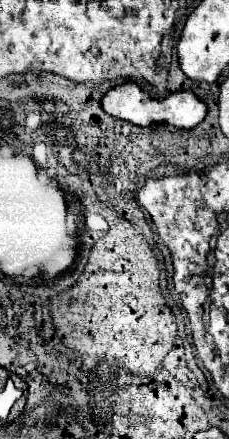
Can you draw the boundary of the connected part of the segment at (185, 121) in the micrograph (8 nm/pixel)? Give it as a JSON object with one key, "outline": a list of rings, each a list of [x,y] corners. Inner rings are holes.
{"outline":[[[124,82],[116,88],[112,88],[104,98],[102,98],[102,106],[104,112],[114,116],[114,118],[122,118],[126,122],[132,122],[136,126],[150,126],[150,124],[170,124],[176,128],[184,128],[190,130],[196,124],[200,124],[206,118],[208,106],[194,94],[194,92],[178,92],[178,94],[170,94],[164,100],[152,98],[148,92],[144,92],[138,84],[134,82]]]}

